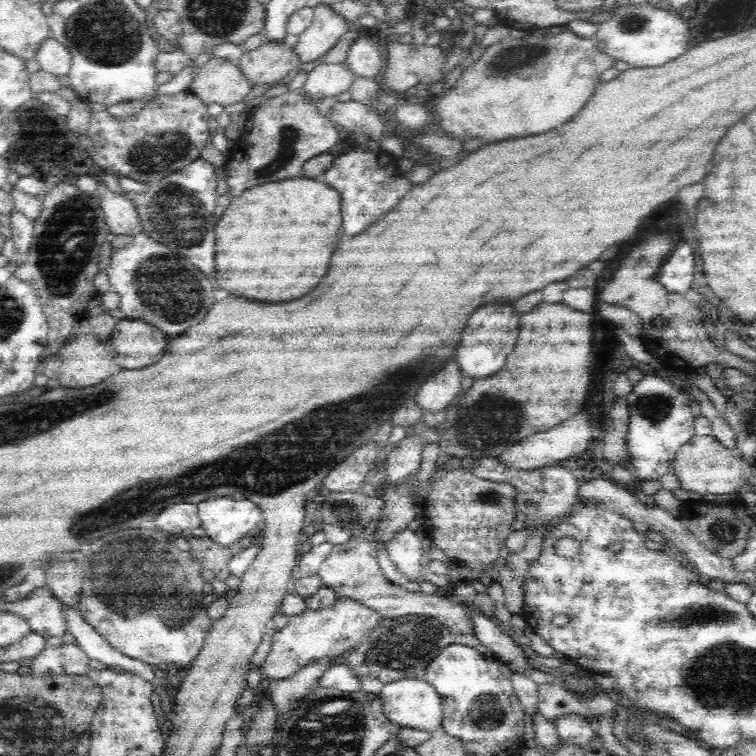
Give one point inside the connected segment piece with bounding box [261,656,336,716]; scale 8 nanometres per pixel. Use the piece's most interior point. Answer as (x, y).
(283, 694)

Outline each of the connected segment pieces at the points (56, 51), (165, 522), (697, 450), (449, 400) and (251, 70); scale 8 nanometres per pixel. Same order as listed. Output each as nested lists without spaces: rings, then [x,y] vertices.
[[[50,37],[36,52],[35,60],[37,60],[40,68],[47,73],[53,74],[66,79],[72,68],[72,55],[61,42]]]
[[[178,502],[174,506],[168,506],[160,512],[160,516],[154,520],[154,528],[174,536],[186,531],[193,531],[202,527],[198,506],[188,502]]]
[[[695,434],[684,442],[676,453],[673,462],[673,473],[680,480],[682,488],[693,490],[698,494],[734,494],[743,484],[742,475],[745,463],[741,457],[734,456],[729,448],[711,436]]]
[[[454,358],[444,370],[432,374],[418,389],[414,398],[423,416],[438,415],[438,412],[455,406],[456,400],[462,393],[460,387],[462,377],[463,374],[460,372],[458,363],[454,362]]]
[[[291,37],[270,39],[244,53],[238,65],[254,86],[264,82],[278,83],[290,74],[290,70],[298,69],[302,64],[296,41],[297,38]]]

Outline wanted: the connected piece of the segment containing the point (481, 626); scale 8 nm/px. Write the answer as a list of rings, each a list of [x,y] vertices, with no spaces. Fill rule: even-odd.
[[[468,604],[464,605],[467,605],[468,613],[474,621],[474,632],[480,642],[500,659],[502,665],[508,666],[513,676],[525,676],[530,670],[537,670],[534,662],[529,660],[531,654],[527,649],[518,647],[513,636],[504,633],[491,618],[471,609]]]

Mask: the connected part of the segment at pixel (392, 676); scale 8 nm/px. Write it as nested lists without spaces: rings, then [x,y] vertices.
[[[407,614],[401,617],[383,618],[366,637],[368,646],[365,664],[370,673],[384,685],[406,678],[422,678],[424,676],[420,674],[427,670],[426,666],[429,666],[444,648],[454,644],[455,637],[448,627],[431,616]]]

